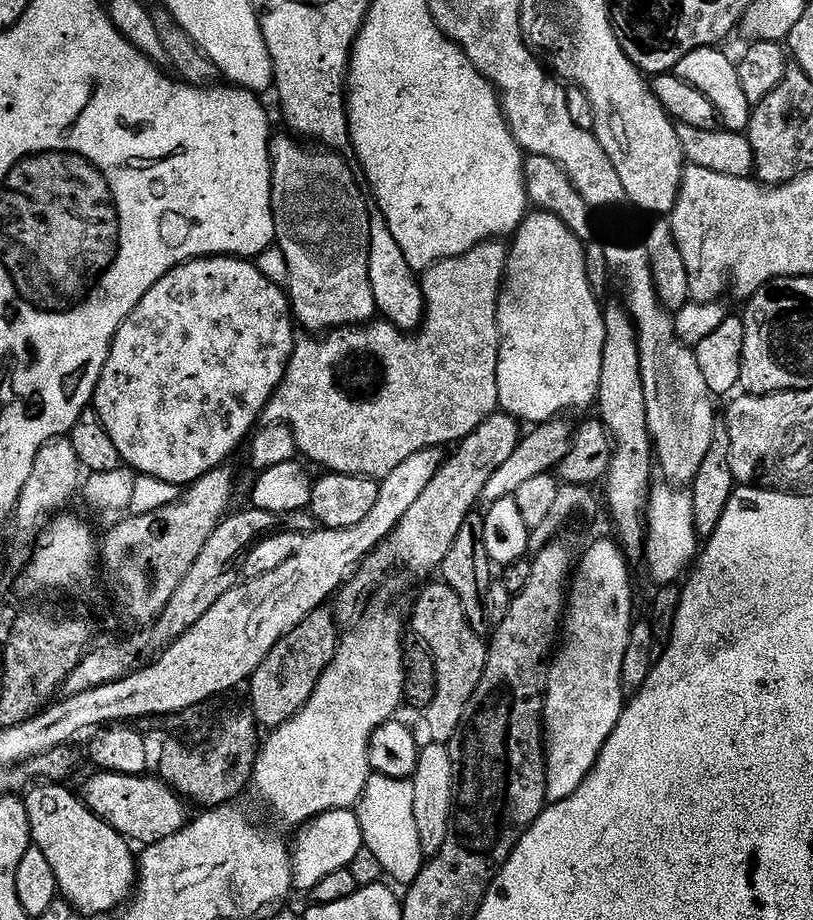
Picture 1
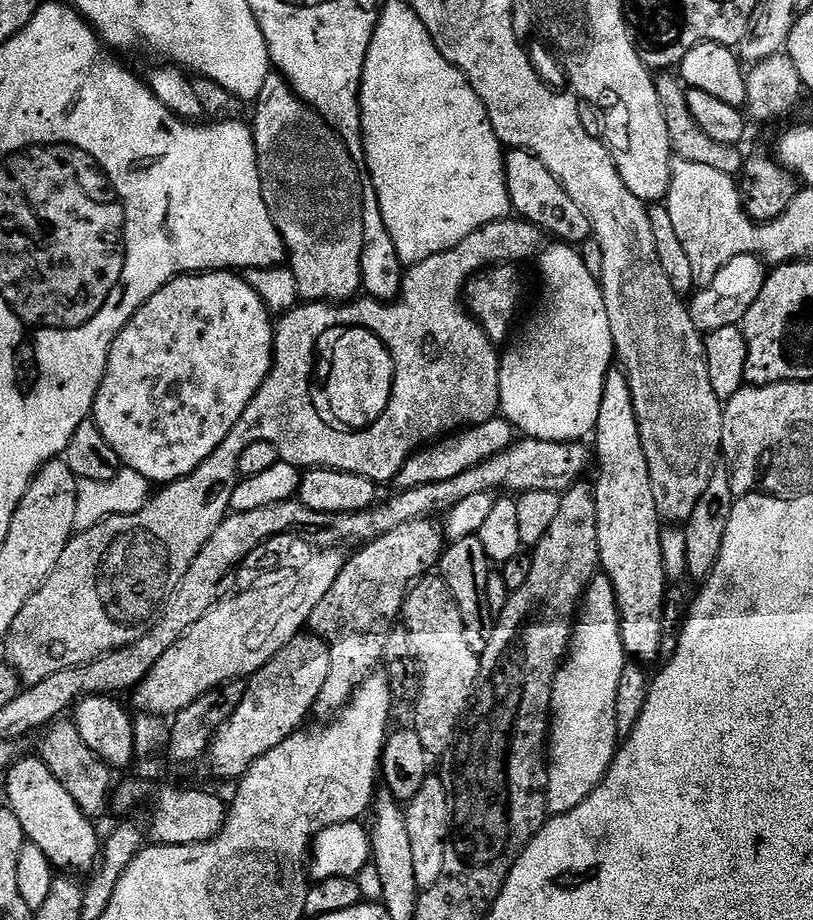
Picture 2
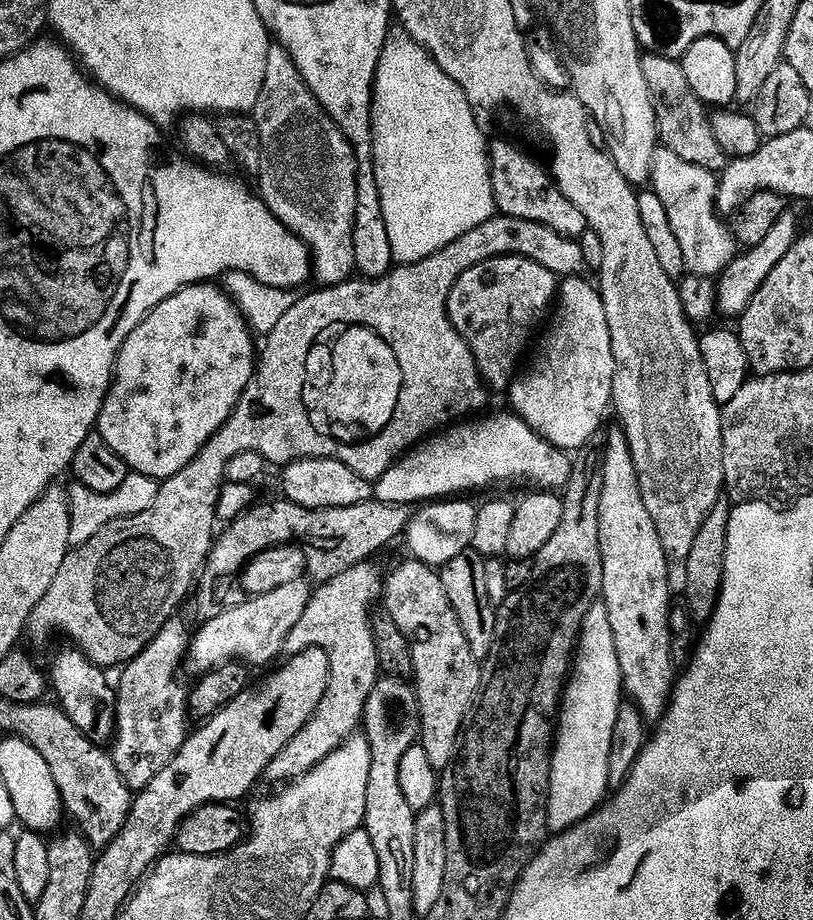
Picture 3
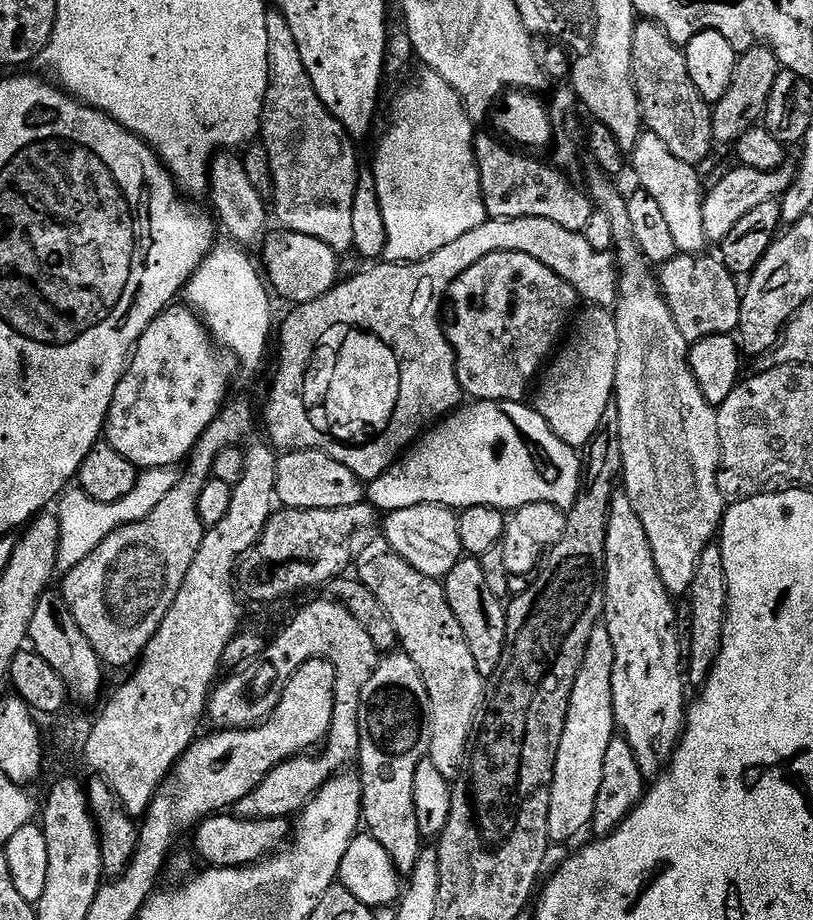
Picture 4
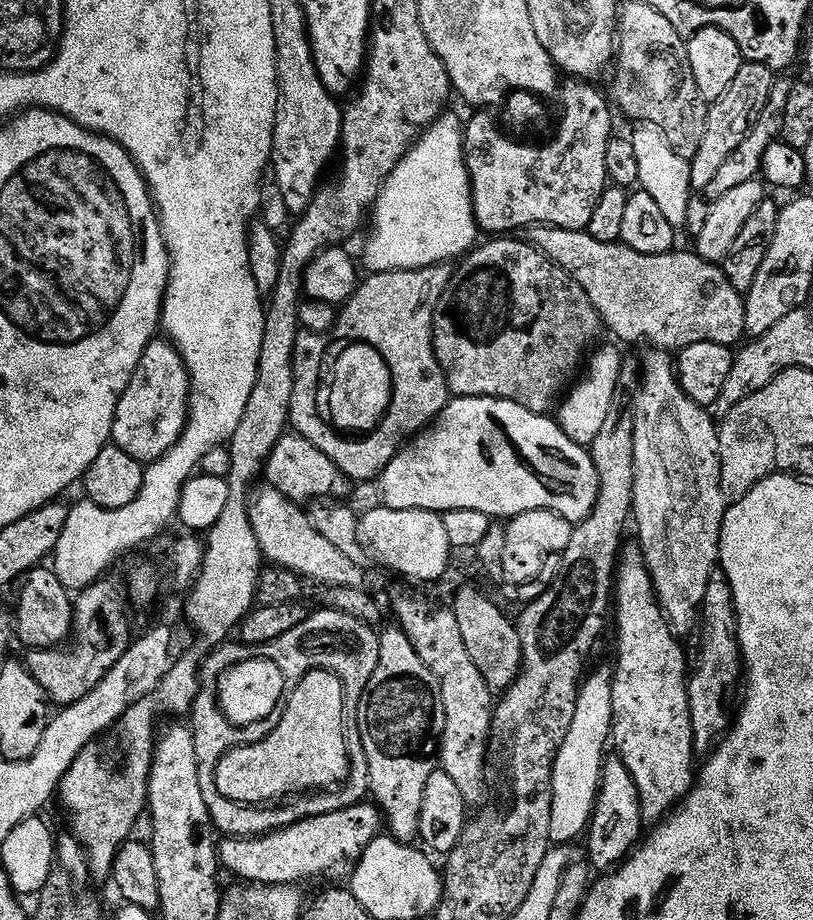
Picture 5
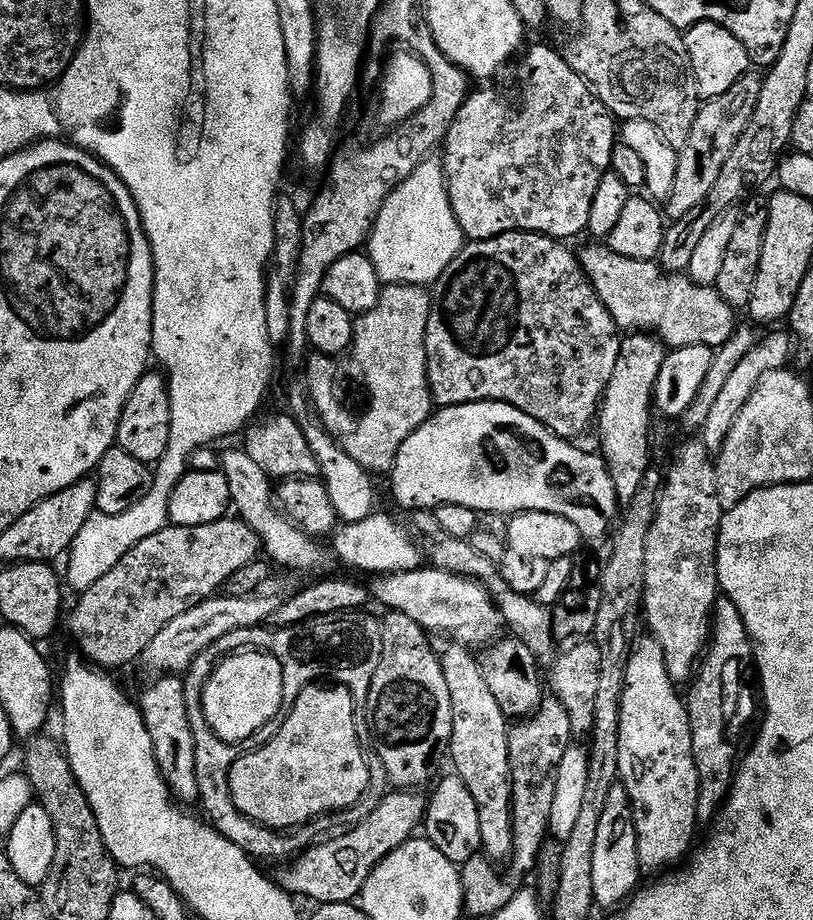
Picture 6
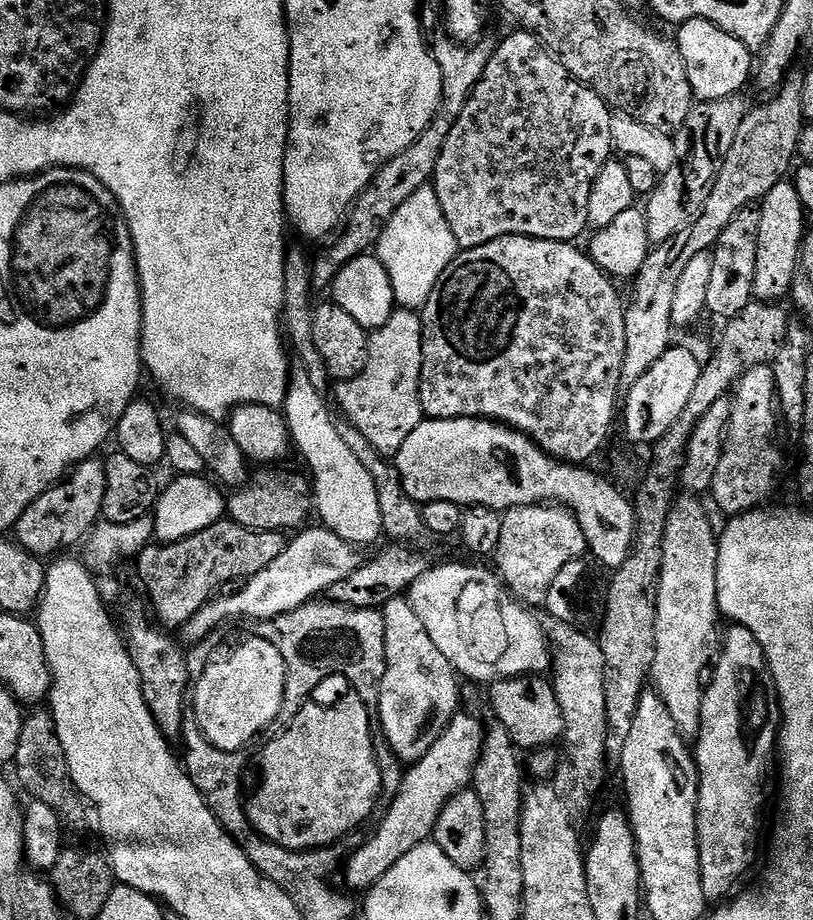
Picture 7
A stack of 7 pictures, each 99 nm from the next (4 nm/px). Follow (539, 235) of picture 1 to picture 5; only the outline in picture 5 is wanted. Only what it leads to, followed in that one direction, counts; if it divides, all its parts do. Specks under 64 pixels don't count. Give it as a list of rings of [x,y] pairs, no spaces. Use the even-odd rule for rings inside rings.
[[[601,343],[591,353],[582,375],[571,385],[570,391],[558,404],[560,430],[576,444],[591,446],[594,438],[598,438],[598,434],[606,422],[606,414],[610,414],[610,410],[617,403],[616,392],[621,391],[620,370],[625,357],[615,348],[615,346],[617,347],[615,343],[612,343],[613,345],[603,344]]]

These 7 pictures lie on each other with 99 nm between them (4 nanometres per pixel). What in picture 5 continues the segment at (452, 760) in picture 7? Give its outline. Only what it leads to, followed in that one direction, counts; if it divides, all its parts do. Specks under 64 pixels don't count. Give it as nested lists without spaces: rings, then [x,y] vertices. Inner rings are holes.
[[[365,802],[330,814],[311,816],[289,828],[266,836],[229,836],[218,844],[220,867],[233,872],[237,881],[254,884],[295,884],[333,876],[340,882],[351,877],[366,846],[382,832],[382,813],[375,803]]]

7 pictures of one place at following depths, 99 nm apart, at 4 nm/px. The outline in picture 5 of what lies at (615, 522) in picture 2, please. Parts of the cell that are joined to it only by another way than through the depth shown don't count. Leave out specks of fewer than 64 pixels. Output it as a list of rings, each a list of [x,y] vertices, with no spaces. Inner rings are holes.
[[[639,543],[623,545],[614,580],[617,660],[612,674],[614,706],[611,739],[614,741],[614,748],[616,744],[615,751],[621,762],[626,766],[626,770],[630,770],[630,778],[634,778],[634,786],[638,786],[640,813],[645,825],[655,826],[661,823],[694,787],[694,745],[688,701],[690,664],[684,661],[684,648],[676,641],[679,640],[677,633],[672,631],[672,625],[660,609],[660,599],[656,596],[656,587],[652,585],[652,575],[648,573],[644,550]]]

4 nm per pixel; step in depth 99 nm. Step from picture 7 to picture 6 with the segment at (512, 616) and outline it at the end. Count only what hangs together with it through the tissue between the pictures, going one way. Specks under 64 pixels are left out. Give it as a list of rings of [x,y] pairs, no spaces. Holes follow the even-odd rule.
[[[421,566],[409,572],[380,574],[373,580],[376,581],[370,584],[370,596],[375,603],[377,600],[385,604],[385,609],[406,614],[429,633],[457,640],[469,649],[491,646],[501,639],[505,631],[504,619],[492,601],[492,595],[473,580],[446,574],[431,566]]]

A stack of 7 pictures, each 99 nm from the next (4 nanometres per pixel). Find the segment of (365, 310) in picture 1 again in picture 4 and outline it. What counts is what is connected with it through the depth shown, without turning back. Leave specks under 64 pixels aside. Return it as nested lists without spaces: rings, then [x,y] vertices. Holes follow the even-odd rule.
[[[270,10],[266,14],[266,42],[268,89],[264,99],[262,146],[270,154],[270,204],[275,219],[276,216],[280,219],[281,229],[318,238],[338,254],[351,253],[354,242],[354,194],[362,171],[362,165],[356,161],[357,145],[342,122],[338,122],[338,118],[334,118],[334,114],[326,110],[322,98],[318,98],[314,82],[310,82],[310,74],[306,74],[306,66],[302,66],[302,53],[298,51],[298,42],[290,31],[290,22],[286,22],[286,18],[278,10]]]

